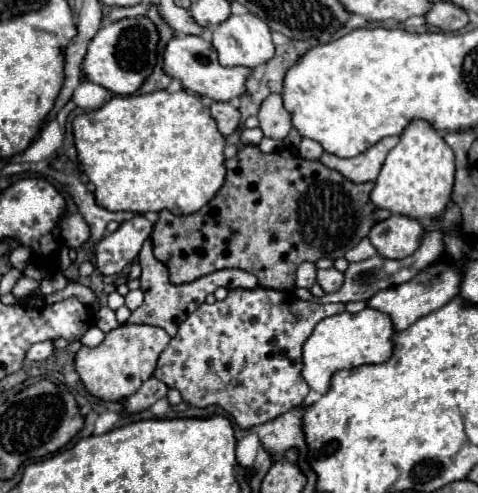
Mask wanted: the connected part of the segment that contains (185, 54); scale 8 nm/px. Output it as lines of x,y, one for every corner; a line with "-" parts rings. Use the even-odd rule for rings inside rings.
174,35
162,53
162,71
178,79
186,91
192,91
196,95
206,95
214,101
230,101
246,93
246,79
250,69
248,67
222,67
218,63
216,49
210,41
206,41
200,35

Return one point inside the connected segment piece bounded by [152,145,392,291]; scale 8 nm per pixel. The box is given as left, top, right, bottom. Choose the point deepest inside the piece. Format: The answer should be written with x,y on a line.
274,211

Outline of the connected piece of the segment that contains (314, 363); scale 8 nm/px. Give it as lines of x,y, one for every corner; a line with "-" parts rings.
362,309
360,313
338,313
322,319
312,335
302,345
302,377
310,389
324,393
328,391
330,377
340,369
352,369
366,363
384,363
392,355
394,327
388,315
376,309

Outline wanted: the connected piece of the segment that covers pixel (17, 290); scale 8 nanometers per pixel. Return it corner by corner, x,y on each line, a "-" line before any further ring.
22,275
22,277
18,279
18,283
14,285
12,293
14,293
18,299
24,299
24,295
30,295
34,289
38,289
38,283
36,283
34,279
30,279
30,277

